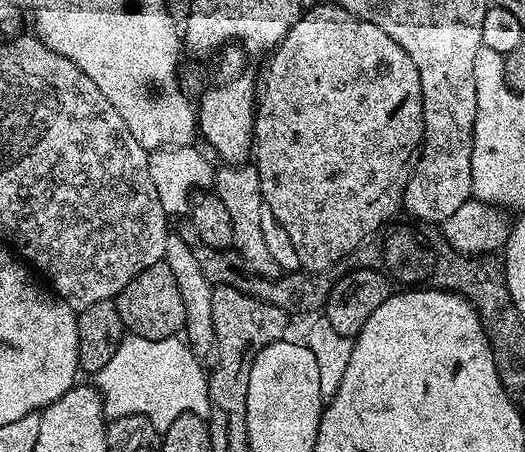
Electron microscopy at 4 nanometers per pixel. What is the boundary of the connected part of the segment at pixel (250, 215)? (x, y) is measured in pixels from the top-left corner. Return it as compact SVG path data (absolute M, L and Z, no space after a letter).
M220 164L214 170L213 193L221 199L221 203L225 203L229 216L233 218L233 249L238 257L259 277L274 279L280 276L280 267L273 260L271 252L267 250L265 238L261 232L261 211L265 206L261 195L261 179L254 164Z

